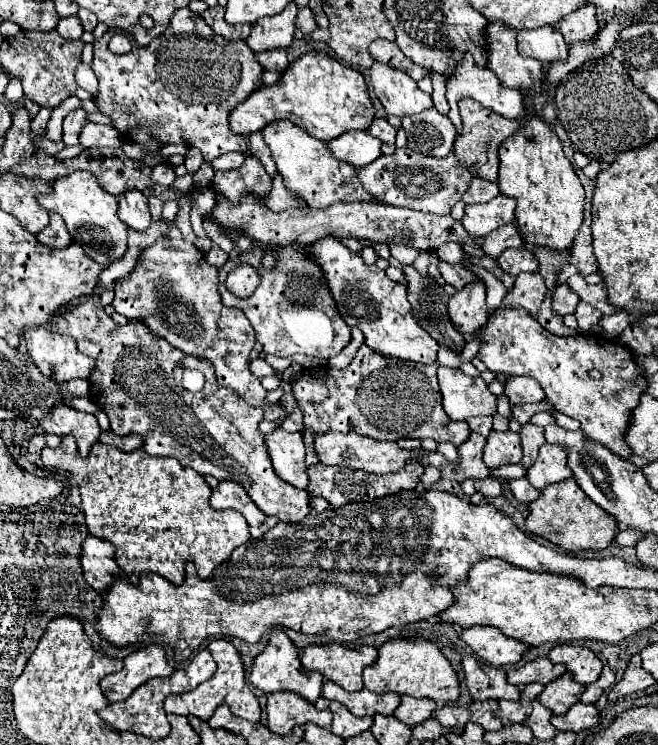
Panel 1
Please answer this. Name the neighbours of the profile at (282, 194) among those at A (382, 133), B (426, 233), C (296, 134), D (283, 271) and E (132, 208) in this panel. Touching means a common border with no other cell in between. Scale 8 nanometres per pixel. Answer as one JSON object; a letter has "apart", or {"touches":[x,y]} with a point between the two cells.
{"A":"apart","B":{"touches":[281,211]},"C":{"touches":[291,189]},"D":"apart","E":"apart"}

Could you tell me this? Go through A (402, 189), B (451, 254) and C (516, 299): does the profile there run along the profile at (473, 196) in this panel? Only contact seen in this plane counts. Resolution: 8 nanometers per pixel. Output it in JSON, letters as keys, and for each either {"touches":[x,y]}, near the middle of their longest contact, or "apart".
{"A":{"touches":[467,189]},"B":"apart","C":"apart"}

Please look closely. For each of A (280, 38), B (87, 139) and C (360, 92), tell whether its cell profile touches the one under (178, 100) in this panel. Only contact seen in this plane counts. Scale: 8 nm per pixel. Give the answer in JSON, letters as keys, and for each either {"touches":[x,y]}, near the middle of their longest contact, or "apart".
{"A":{"touches":[249,47]},"B":{"touches":[118,132]},"C":{"touches":[232,109]}}

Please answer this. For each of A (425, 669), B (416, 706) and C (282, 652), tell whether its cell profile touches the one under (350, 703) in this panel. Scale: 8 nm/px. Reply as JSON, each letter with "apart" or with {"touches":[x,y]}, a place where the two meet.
{"A":{"touches":[379,693]},"B":{"touches":[398,704]},"C":{"touches":[322,687]}}

